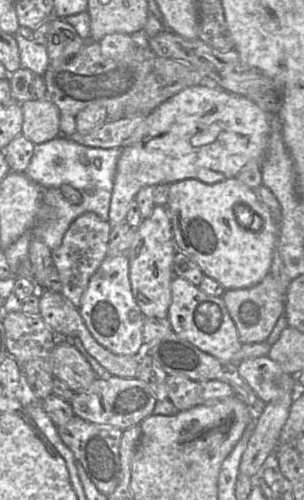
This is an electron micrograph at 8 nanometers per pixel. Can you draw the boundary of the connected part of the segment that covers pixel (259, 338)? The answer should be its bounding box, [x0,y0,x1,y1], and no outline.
[222,273,285,344]

